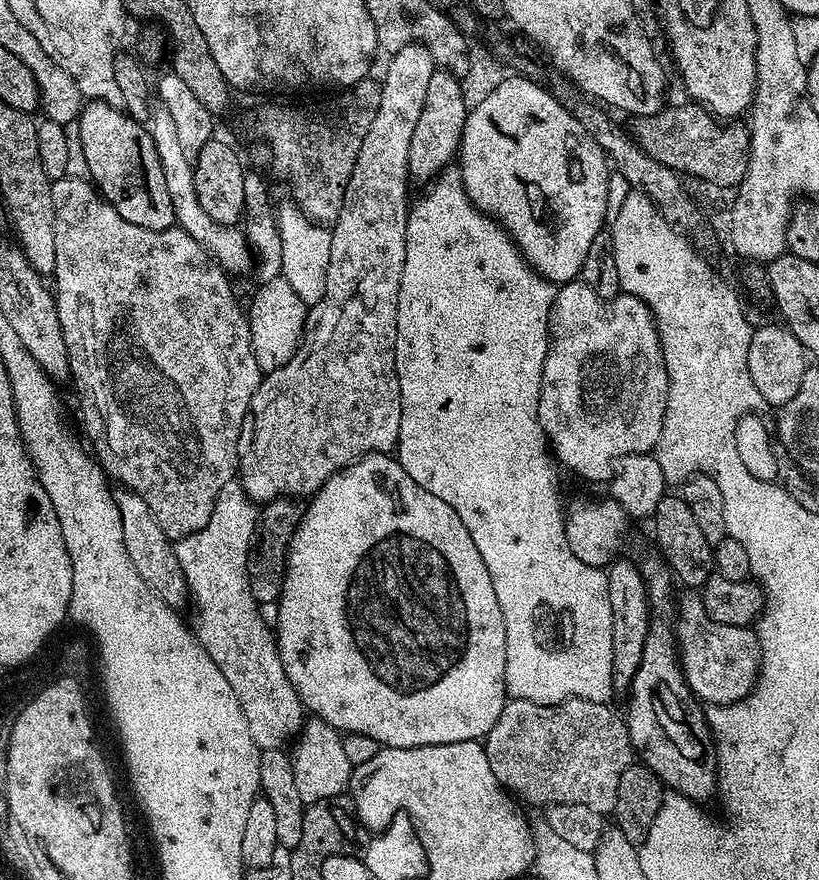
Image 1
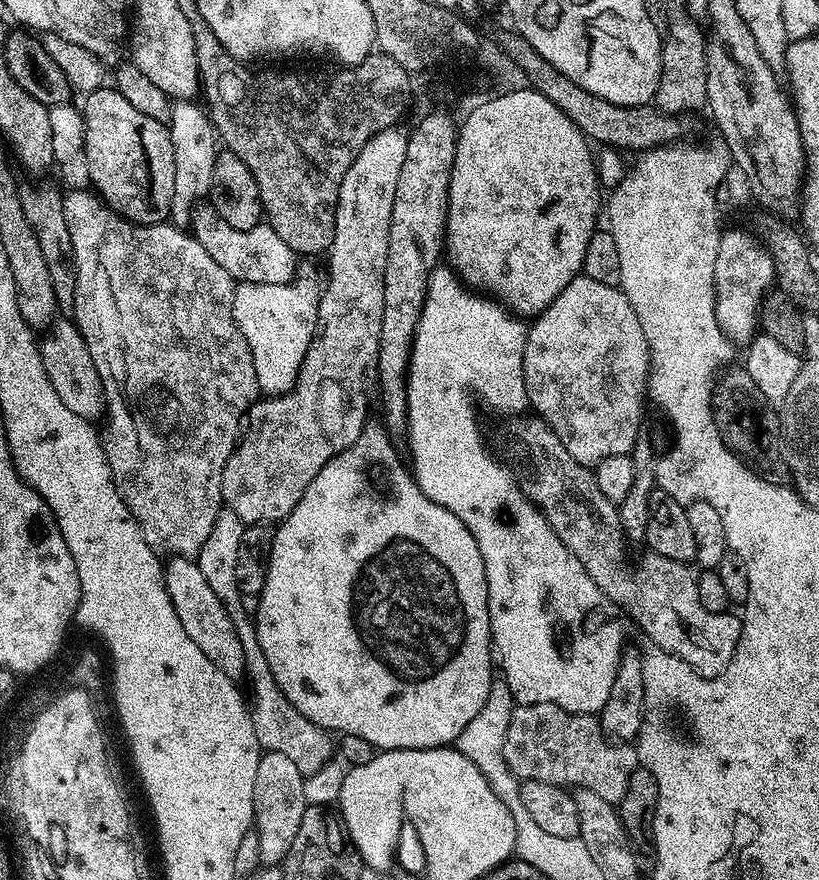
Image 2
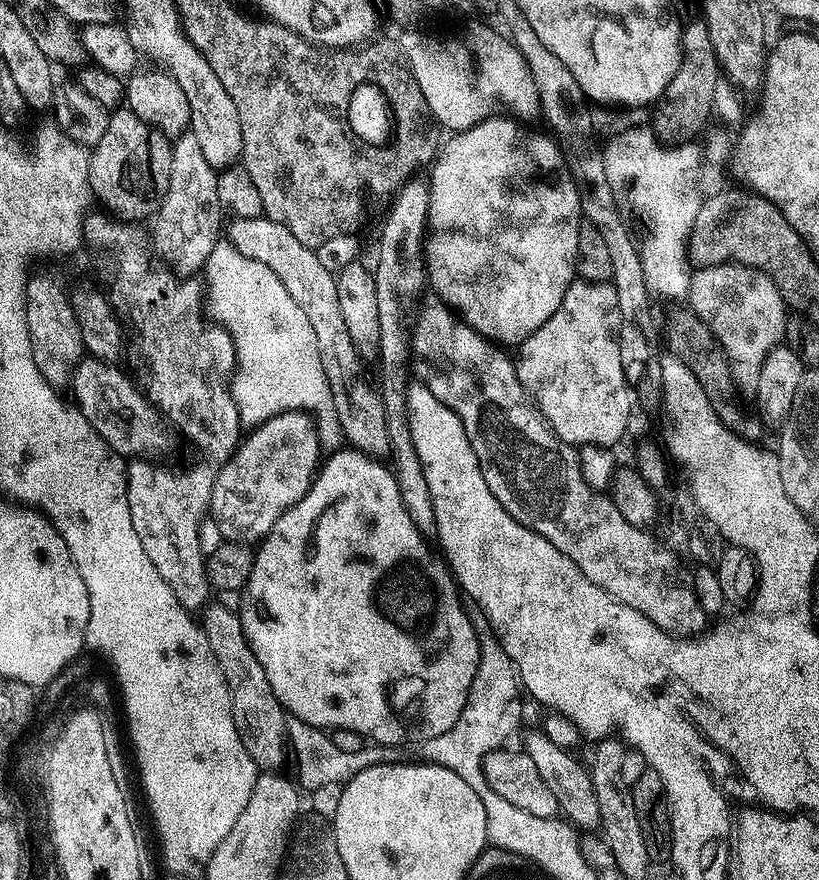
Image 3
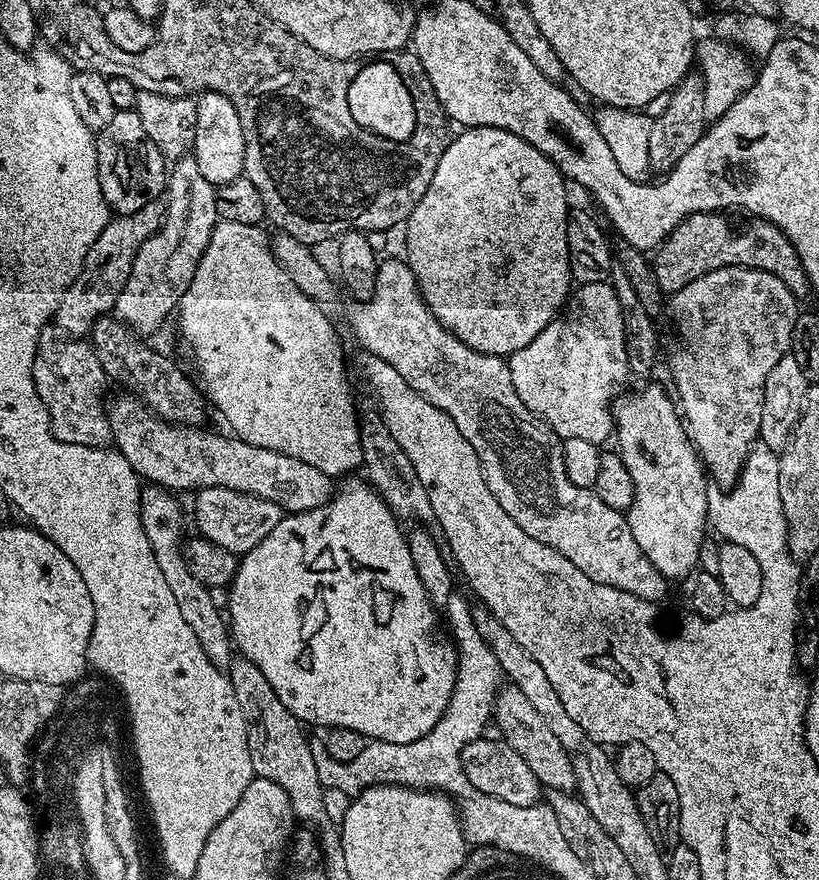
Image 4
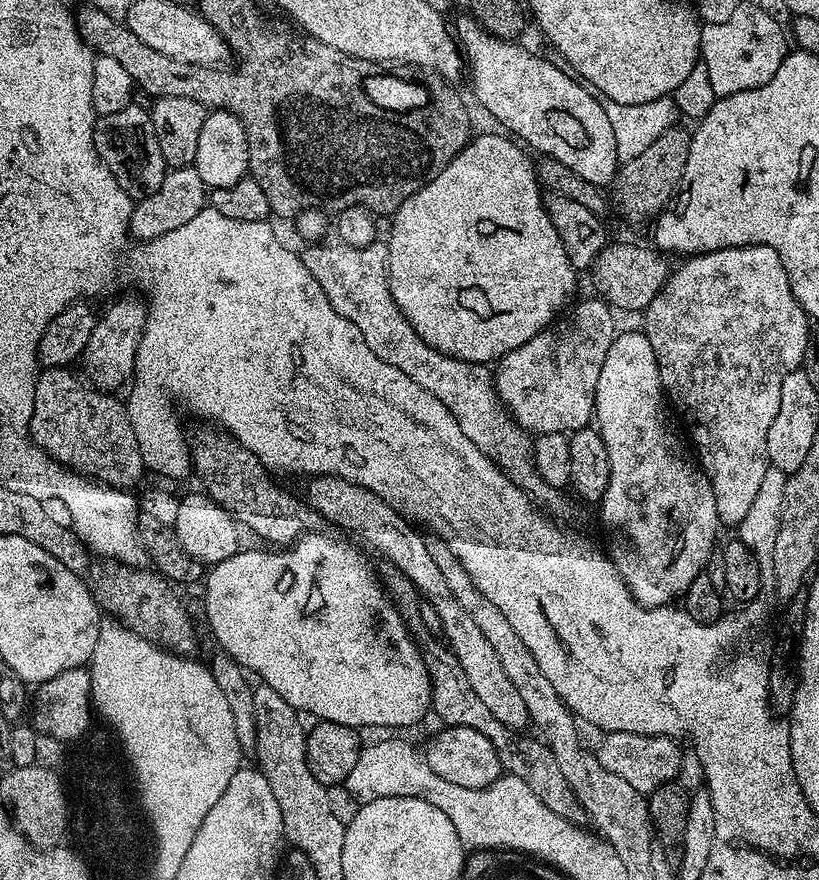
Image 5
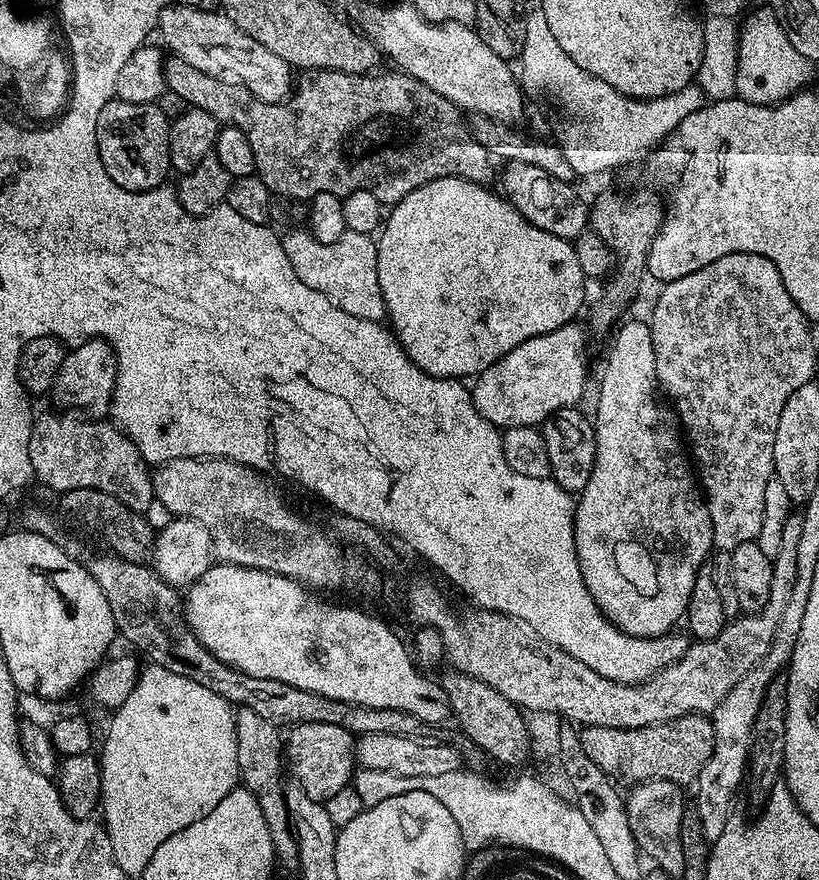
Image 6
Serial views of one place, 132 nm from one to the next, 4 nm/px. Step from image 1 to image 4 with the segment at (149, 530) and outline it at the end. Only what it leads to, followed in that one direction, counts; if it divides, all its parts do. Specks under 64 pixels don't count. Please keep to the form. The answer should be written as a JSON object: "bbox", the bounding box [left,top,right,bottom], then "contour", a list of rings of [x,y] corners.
{"bbox":[226,654,326,826],"contour":[[[239,654],[233,655],[230,666],[226,669],[226,675],[230,686],[234,686],[234,698],[238,698],[238,707],[242,709],[242,718],[246,718],[253,773],[270,782],[278,782],[278,786],[282,786],[282,790],[286,790],[286,798],[290,798],[290,806],[297,821],[304,823],[305,820],[308,823],[305,825],[308,826],[323,825],[326,821],[326,810],[322,810],[322,794],[325,789],[318,778],[318,766],[314,766],[313,745],[308,744],[307,738],[304,737],[305,725],[296,720],[294,714],[290,714],[290,710],[286,710],[286,706],[282,706],[282,702],[278,702],[278,694],[274,694],[270,682],[266,682],[262,670],[258,670],[258,666],[254,666],[254,662],[250,662]]]}

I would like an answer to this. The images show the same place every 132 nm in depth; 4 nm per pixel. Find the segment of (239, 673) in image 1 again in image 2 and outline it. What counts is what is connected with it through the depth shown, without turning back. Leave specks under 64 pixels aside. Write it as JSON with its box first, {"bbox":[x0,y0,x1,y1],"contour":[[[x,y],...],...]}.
{"bbox":[195,510,334,777],"contour":[[[221,510],[214,522],[214,530],[210,530],[210,538],[206,538],[206,543],[202,545],[199,556],[195,557],[195,562],[202,570],[206,582],[210,582],[214,594],[218,594],[220,601],[228,605],[228,613],[236,627],[236,633],[244,651],[246,676],[247,679],[252,679],[250,711],[254,722],[254,734],[258,734],[261,749],[264,752],[282,754],[285,758],[290,758],[294,761],[294,766],[298,766],[298,770],[306,777],[314,774],[314,770],[322,770],[322,766],[326,766],[333,759],[334,740],[328,729],[320,728],[314,722],[310,722],[310,718],[294,710],[290,698],[282,694],[278,682],[274,682],[270,674],[270,662],[266,662],[266,654],[262,654],[253,617],[249,615],[242,603],[236,581],[238,545],[242,542],[245,527],[246,525],[233,512]]]}

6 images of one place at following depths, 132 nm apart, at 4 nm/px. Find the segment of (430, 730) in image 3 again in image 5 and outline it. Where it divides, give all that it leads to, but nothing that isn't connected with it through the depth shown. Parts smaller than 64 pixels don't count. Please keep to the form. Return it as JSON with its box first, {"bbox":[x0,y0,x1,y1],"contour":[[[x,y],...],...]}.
{"bbox":[202,531,432,730],"contour":[[[323,531],[310,532],[307,536],[300,537],[292,544],[281,547],[279,550],[268,550],[272,552],[259,552],[258,549],[252,548],[241,550],[234,553],[230,558],[226,558],[222,562],[211,565],[210,571],[207,573],[206,579],[203,581],[202,589],[204,588],[204,616],[208,619],[208,628],[212,631],[212,636],[217,640],[219,647],[230,658],[234,658],[241,666],[247,670],[253,677],[257,676],[257,681],[260,684],[270,686],[270,690],[278,690],[278,694],[282,694],[282,698],[286,698],[286,702],[290,702],[290,706],[294,706],[296,711],[301,714],[316,716],[317,721],[329,720],[330,722],[338,722],[342,726],[350,726],[357,730],[365,730],[364,728],[408,728],[411,724],[416,724],[424,715],[429,715],[432,706],[432,687],[430,686],[430,678],[426,674],[426,666],[422,662],[422,654],[416,649],[416,644],[413,642],[412,637],[408,634],[408,627],[402,622],[402,614],[398,614],[398,610],[394,606],[394,602],[389,598],[388,593],[384,591],[384,585],[380,583],[380,577],[374,564],[371,564],[358,549],[355,548],[355,543],[347,544],[344,540],[335,540],[332,536],[324,536]]]}

